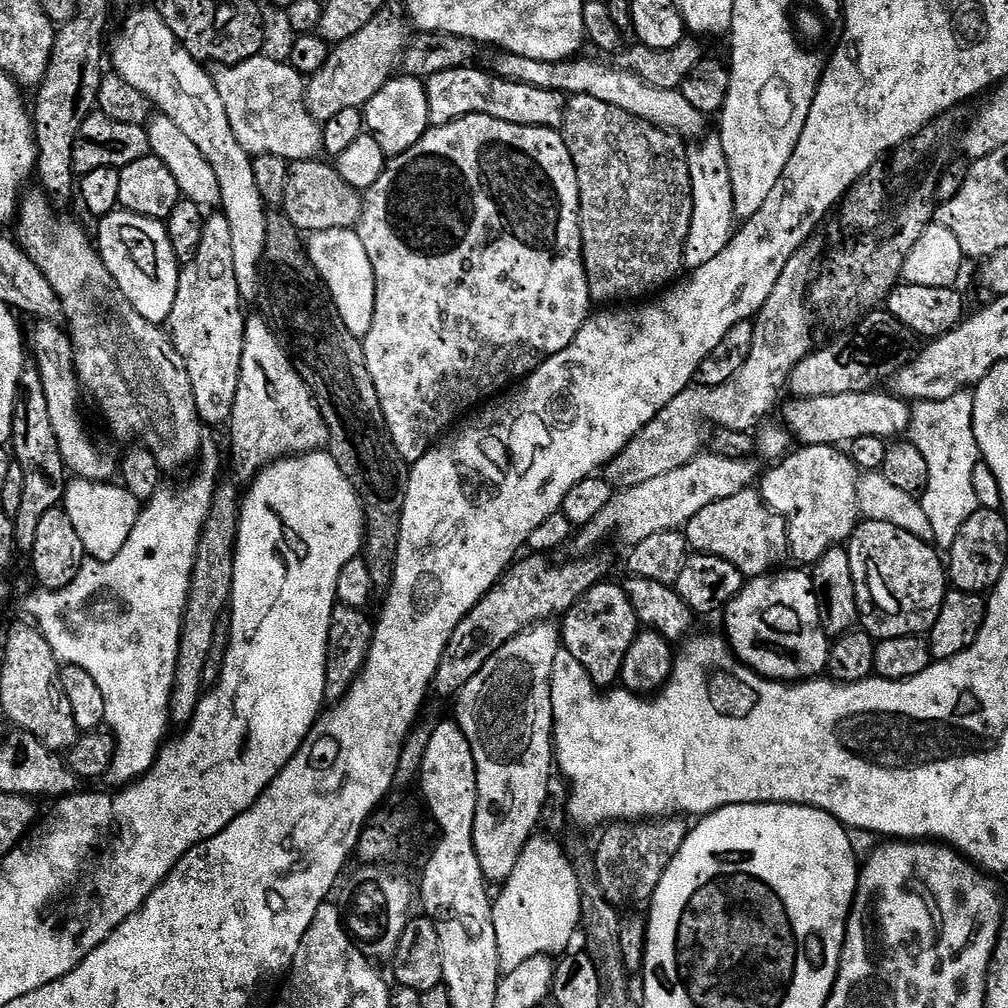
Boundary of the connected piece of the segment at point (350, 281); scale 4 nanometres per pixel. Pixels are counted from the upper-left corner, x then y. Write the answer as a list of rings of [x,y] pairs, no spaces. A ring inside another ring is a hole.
[[[321,227],[304,238],[306,257],[320,282],[325,286],[329,299],[341,323],[357,338],[366,336],[372,329],[375,313],[375,272],[367,250],[357,232],[351,227]]]

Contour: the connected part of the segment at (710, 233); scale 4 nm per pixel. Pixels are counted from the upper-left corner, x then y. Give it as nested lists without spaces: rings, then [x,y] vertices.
[[[714,144],[694,147],[690,152],[686,170],[690,178],[690,203],[693,206],[693,213],[689,236],[684,245],[683,267],[693,272],[722,252],[731,240],[736,222],[731,185],[726,183],[723,151]]]

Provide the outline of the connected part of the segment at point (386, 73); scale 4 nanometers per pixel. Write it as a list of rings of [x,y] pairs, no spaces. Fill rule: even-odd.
[[[392,8],[379,11],[356,34],[333,45],[328,58],[325,57],[322,65],[311,73],[305,83],[304,104],[317,123],[330,121],[339,111],[367,107],[382,86],[395,75],[404,46],[410,38],[404,28],[405,19],[397,12]]]

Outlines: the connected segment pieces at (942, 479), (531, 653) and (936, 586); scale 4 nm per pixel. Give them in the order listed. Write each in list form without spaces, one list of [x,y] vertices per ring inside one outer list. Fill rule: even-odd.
[[[964,389],[952,395],[950,399],[919,401],[913,407],[915,409],[910,420],[909,441],[920,450],[928,465],[928,480],[919,497],[919,504],[932,525],[933,543],[942,552],[952,550],[962,526],[982,506],[982,498],[976,485],[978,466],[981,465],[982,457],[973,430],[974,400],[975,393]],[[964,456],[968,456],[968,460],[964,460]],[[948,472],[968,472],[968,480],[960,484],[960,492],[968,492],[968,496],[964,496],[960,504],[972,504],[972,508],[952,508],[952,512],[944,508],[944,500],[948,500]]]
[[[549,621],[532,626],[494,652],[484,662],[480,671],[455,694],[452,702],[452,718],[462,733],[469,738],[480,736],[483,742],[484,749],[478,748],[474,751],[479,812],[473,826],[472,847],[481,877],[492,884],[502,884],[512,874],[523,848],[537,831],[536,826],[548,800],[550,778],[552,772],[554,776],[555,763],[552,681],[561,652],[559,623]]]
[[[864,520],[857,523],[856,531],[847,541],[846,551],[856,586],[856,601],[860,607],[859,623],[873,641],[898,639],[903,636],[923,637],[931,633],[932,627],[938,622],[944,599],[948,597],[950,581],[941,553],[929,541],[920,540],[890,522]]]

